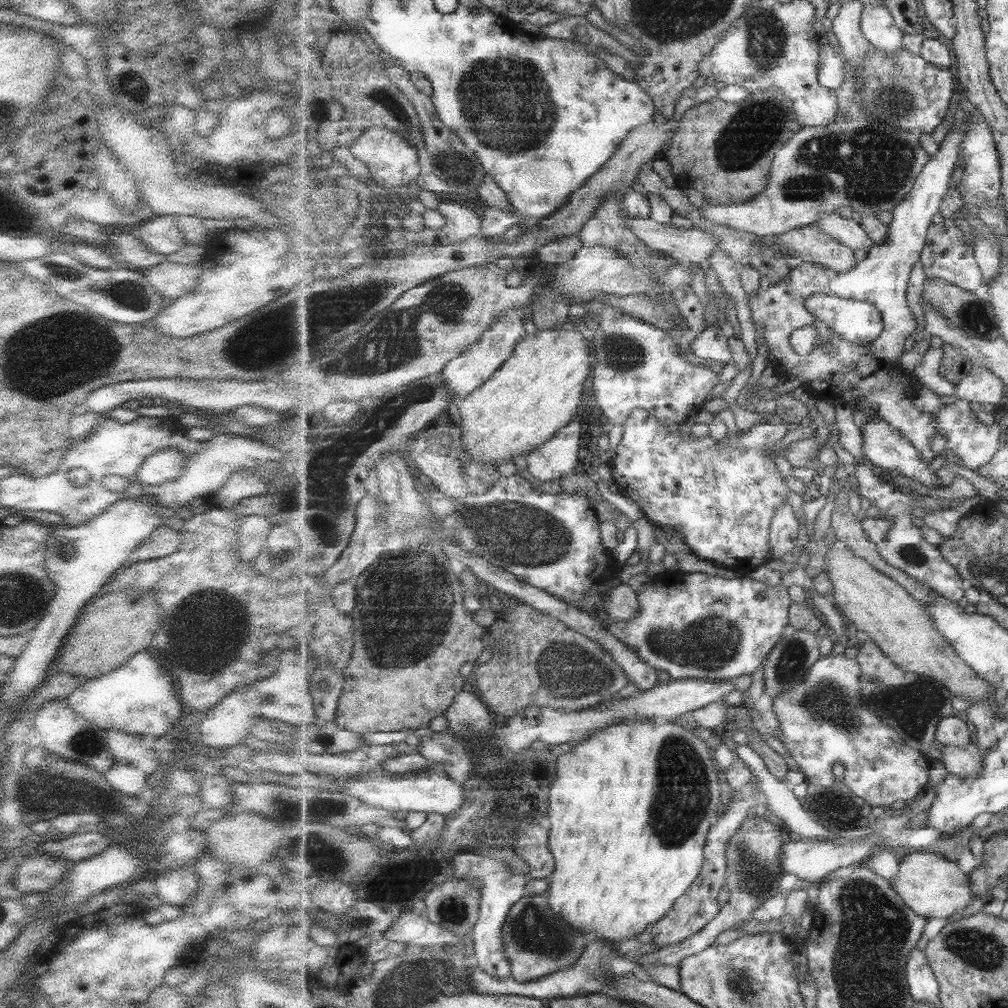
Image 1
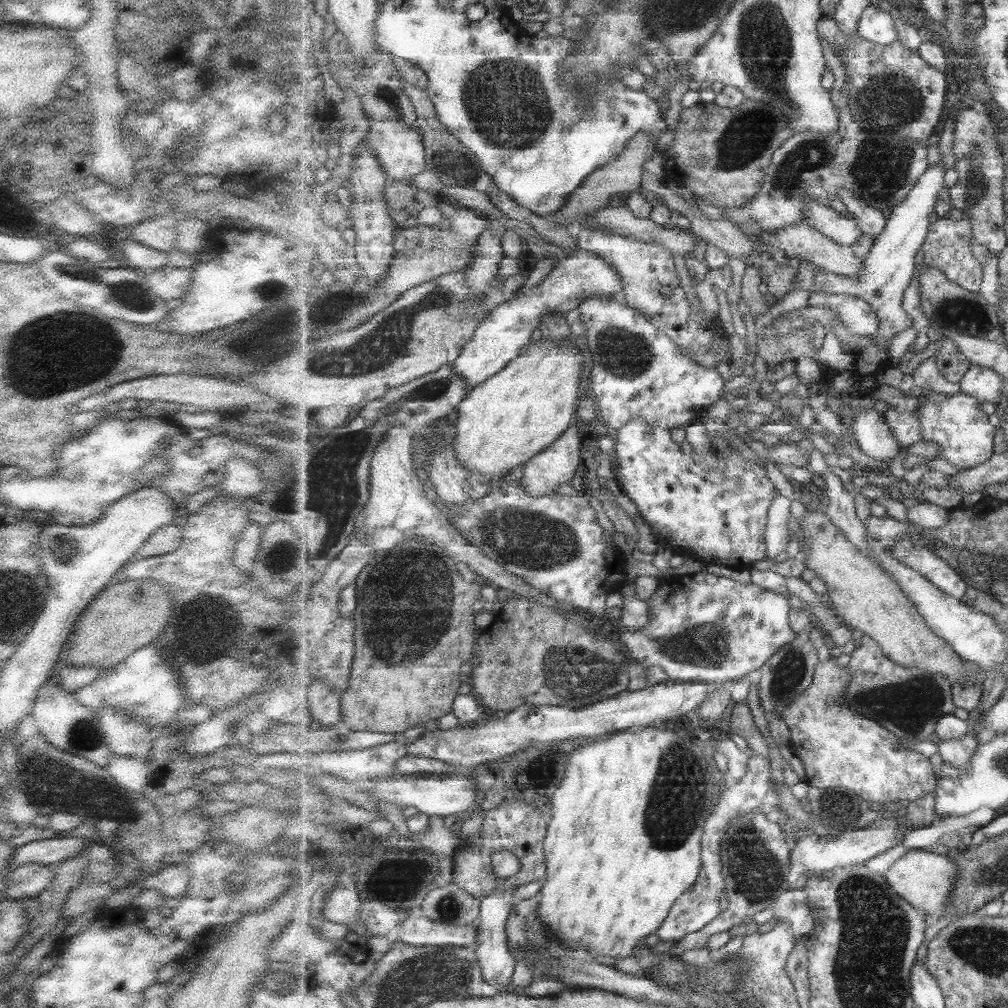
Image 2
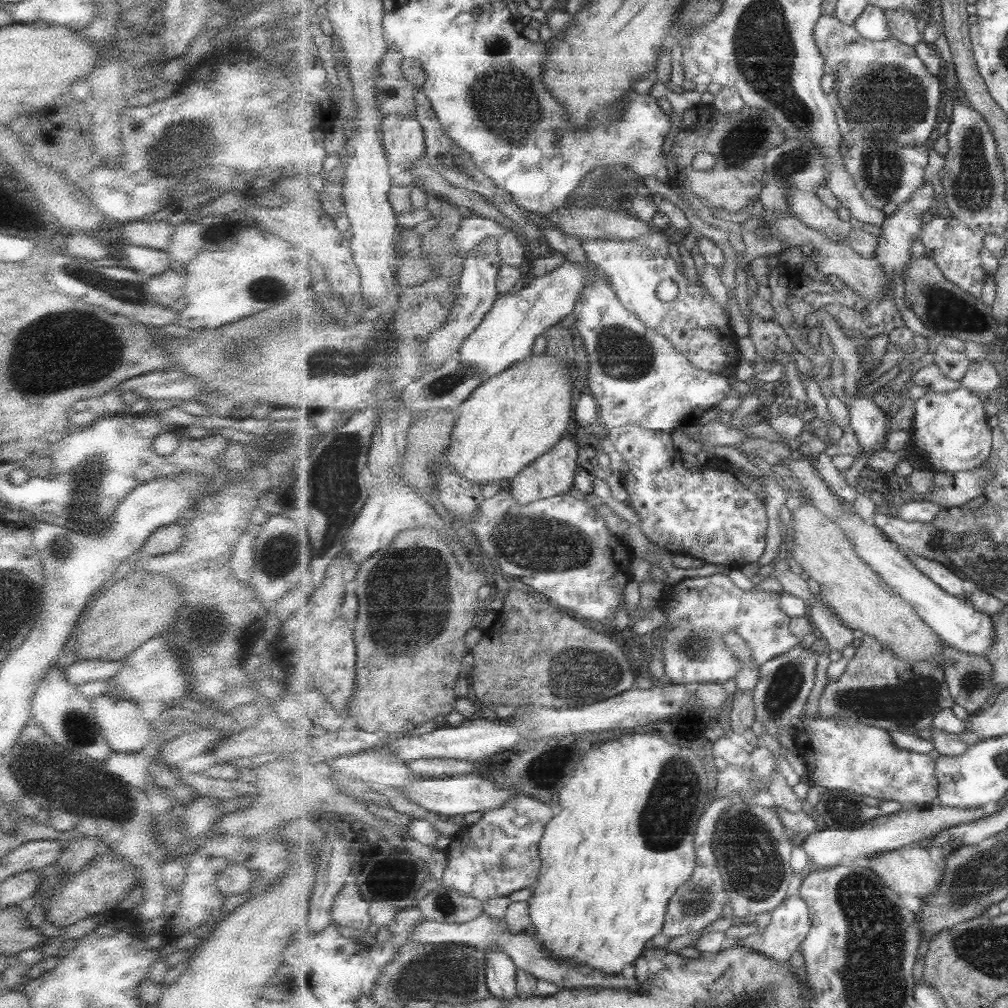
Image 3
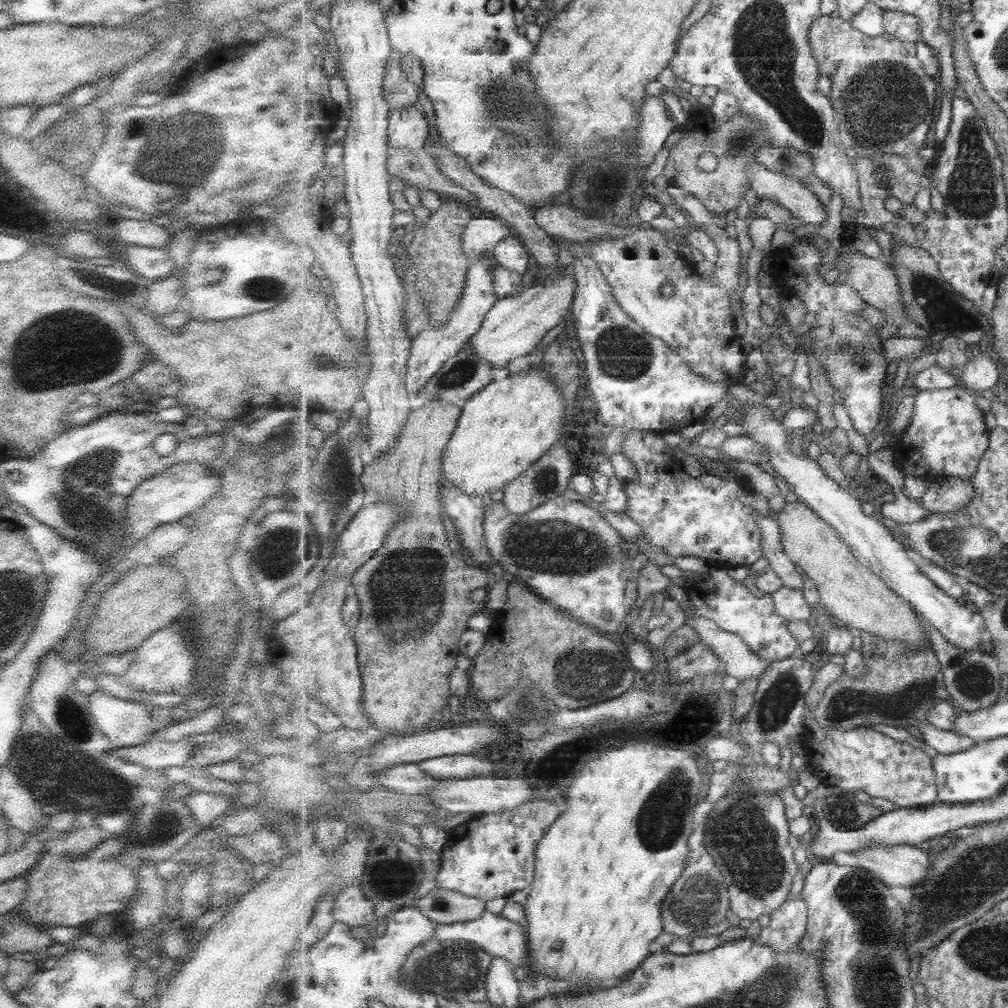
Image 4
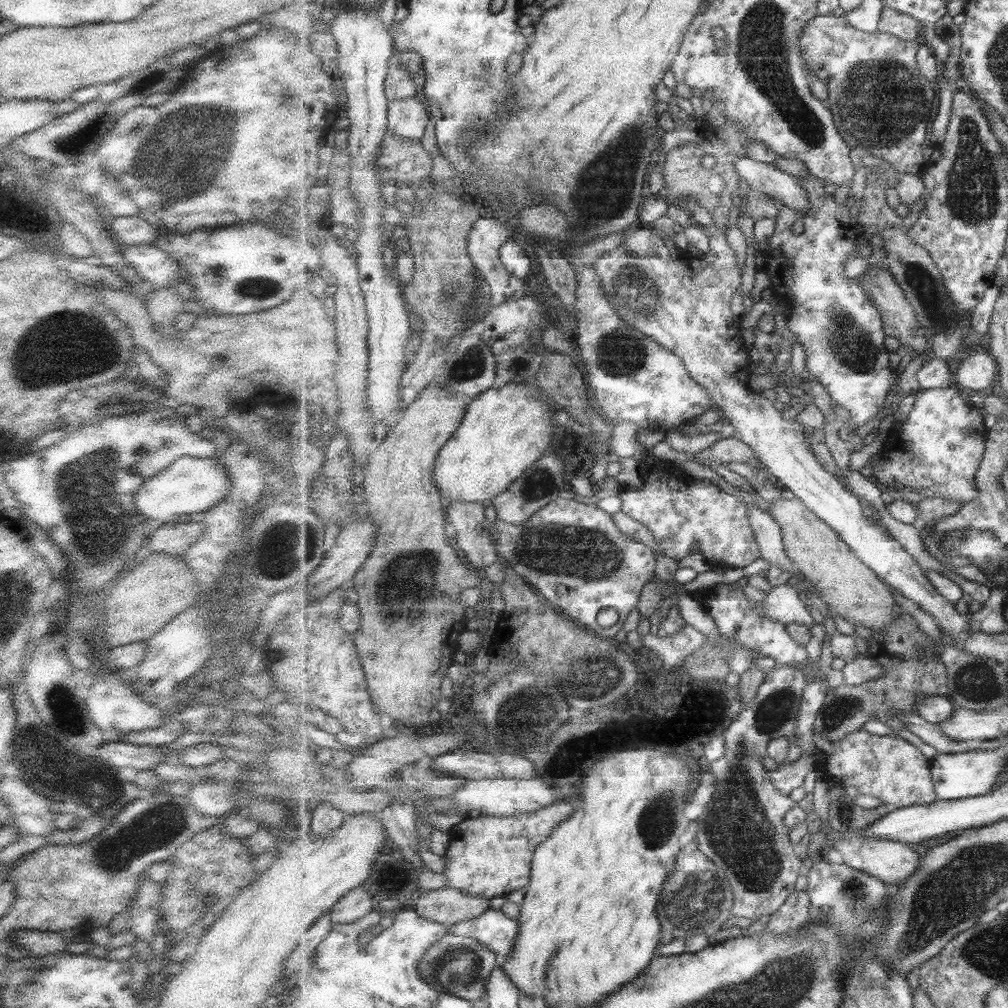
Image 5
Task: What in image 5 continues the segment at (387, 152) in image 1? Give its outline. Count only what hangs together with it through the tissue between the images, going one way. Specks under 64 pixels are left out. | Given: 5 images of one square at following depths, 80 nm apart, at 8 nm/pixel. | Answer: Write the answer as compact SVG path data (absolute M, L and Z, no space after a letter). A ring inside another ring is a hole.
M417 97L390 102L388 130L411 140L419 140L429 124L427 106Z

